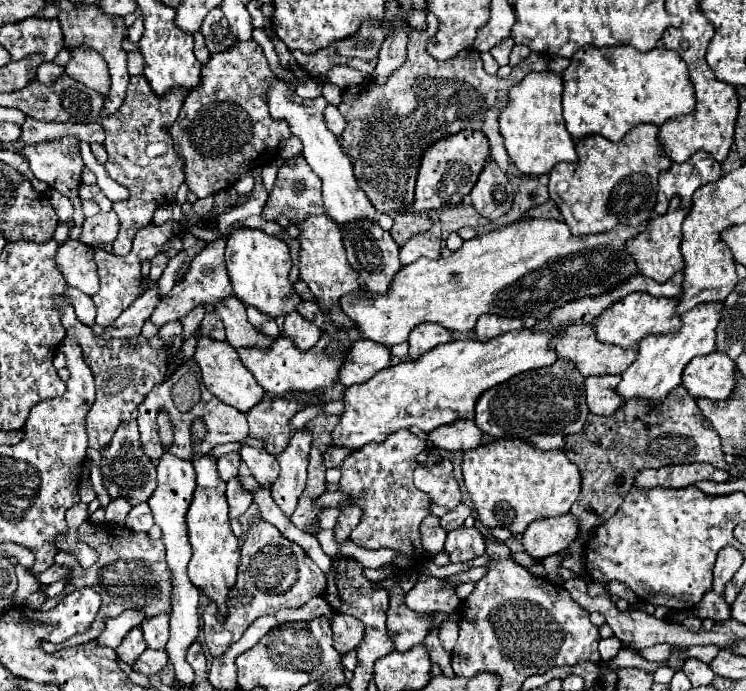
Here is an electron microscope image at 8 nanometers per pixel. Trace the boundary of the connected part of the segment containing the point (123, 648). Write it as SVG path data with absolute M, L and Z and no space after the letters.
M132 629L132 631L124 637L124 641L122 641L122 645L116 649L116 653L118 653L118 657L120 657L124 663L132 665L132 663L136 663L136 659L142 655L142 651L144 651L146 647L148 647L148 645L146 645L146 641L144 641L144 637L142 637L142 631L140 631L140 629Z

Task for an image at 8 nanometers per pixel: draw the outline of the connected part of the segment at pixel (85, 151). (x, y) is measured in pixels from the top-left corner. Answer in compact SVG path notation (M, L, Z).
M82 143L82 159L84 159L86 167L96 175L96 179L98 179L98 187L102 189L102 193L104 193L112 203L128 199L128 191L126 191L124 187L120 187L116 181L112 181L112 179L108 177L108 173L104 171L104 167L102 167L100 163L94 161L94 155L92 155L88 143Z

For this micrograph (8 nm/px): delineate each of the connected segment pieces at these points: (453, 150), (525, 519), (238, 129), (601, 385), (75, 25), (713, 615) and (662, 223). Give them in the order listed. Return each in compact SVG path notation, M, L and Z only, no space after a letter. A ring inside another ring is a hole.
M462 131L456 135L450 135L450 139L442 139L440 143L434 143L422 159L418 181L416 181L416 195L412 205L408 205L408 213L420 213L428 209L440 209L452 203L460 203L464 195L472 191L472 187L478 181L478 175L482 173L484 165L490 161L488 153L488 139L482 131Z
M496 439L484 447L466 451L462 473L466 491L470 493L470 499L478 511L478 521L488 527L506 527L514 535L522 535L536 519L568 513L580 493L578 467L562 451L538 451L532 445L516 439Z
M244 41L232 51L212 55L208 67L202 67L202 87L184 101L182 117L182 159L186 165L186 185L198 197L208 197L224 187L234 185L240 175L248 173L260 163L266 165L276 153L284 139L290 137L290 127L284 121L276 121L268 113L268 89L274 79L280 79L268 65L262 47L256 41Z
M598 375L586 379L584 391L590 413L612 415L622 405L624 399L616 391L618 383L620 383L620 375Z
M80 5L80 7L74 7L72 11L60 11L56 19L60 21L66 47L90 45L90 47L94 47L94 49L104 57L104 61L108 63L110 75L114 77L114 85L110 87L110 91L108 91L108 95L106 95L106 103L104 103L104 107L102 107L102 111L100 111L100 117L112 115L114 111L118 111L118 109L122 107L124 95L126 95L126 85L128 85L128 79L130 79L128 69L126 69L126 51L122 49L122 39L124 39L124 29L126 29L122 17L102 13L100 5Z
M714 585L714 589L708 591L704 599L694 607L694 615L700 619L712 619L712 621L730 619L730 605L724 603L722 589L724 585Z
M674 197L670 201L670 207L668 207L666 215L654 217L648 223L648 227L646 227L644 233L640 233L638 237L634 237L634 239L628 241L628 251L636 259L636 263L640 267L640 273L644 277L650 277L650 279L654 279L658 283L664 283L674 273L678 273L678 271L684 269L684 259L682 259L682 253L680 253L680 241L682 241L682 221L688 215L688 211L690 209L682 207L680 197Z

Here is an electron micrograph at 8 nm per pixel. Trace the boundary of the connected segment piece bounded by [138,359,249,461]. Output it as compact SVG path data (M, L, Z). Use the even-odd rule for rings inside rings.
M194 359L182 363L176 371L172 371L168 375L168 379L160 385L156 385L148 397L144 399L144 403L140 403L138 407L138 427L140 427L140 437L142 437L142 445L144 445L144 453L150 459L160 459L164 453L164 447L160 443L158 437L157 417L158 411L166 411L174 429L174 441L172 441L172 449L170 453L180 457L180 459L188 459L192 461L194 455L208 455L212 447L220 445L220 443L234 443L234 441L244 441L249 434L249 427L245 414L239 412L234 407L222 405L202 383L200 379L200 369L198 363ZM194 419L202 419L202 423L206 425L206 435L204 439L194 439L192 435L192 423Z

